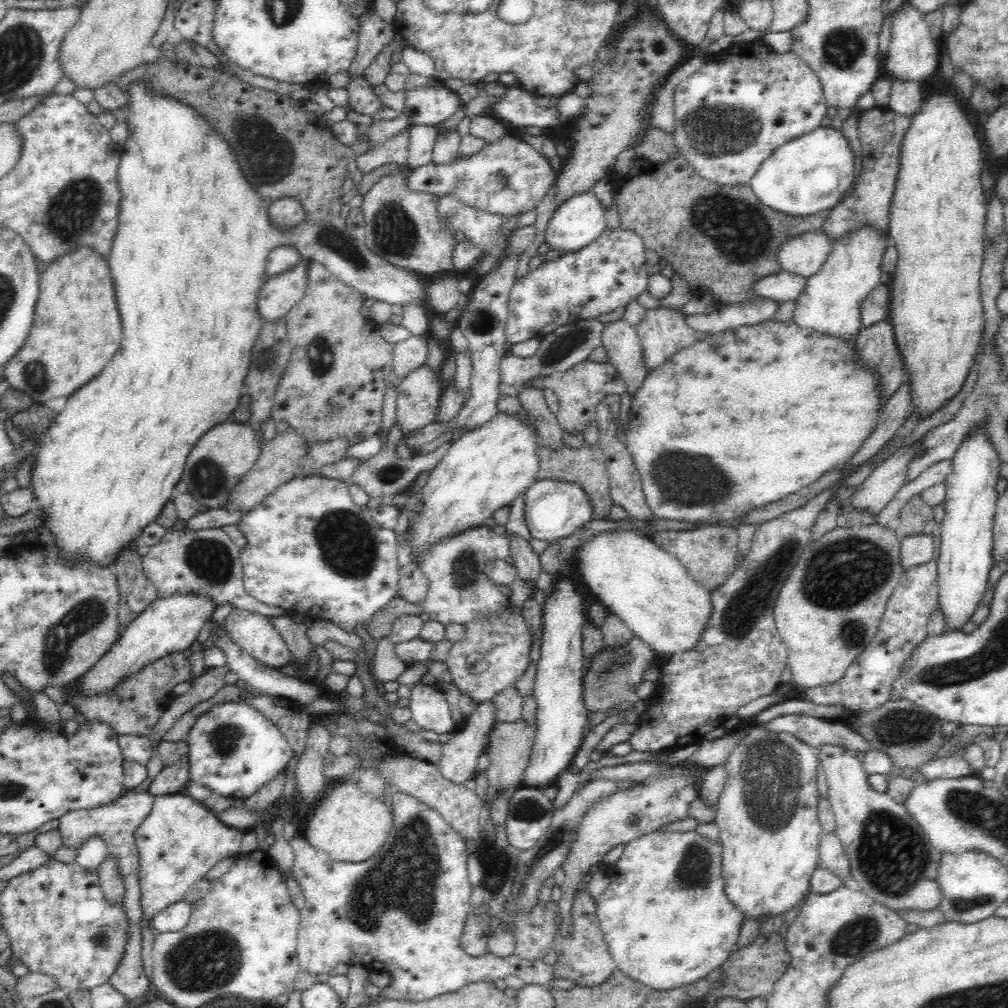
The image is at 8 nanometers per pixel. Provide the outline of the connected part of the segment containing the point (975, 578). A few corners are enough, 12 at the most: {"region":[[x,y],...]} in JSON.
{"region":[[984,423],[944,480],[938,605],[958,631],[993,568],[1001,458]]}

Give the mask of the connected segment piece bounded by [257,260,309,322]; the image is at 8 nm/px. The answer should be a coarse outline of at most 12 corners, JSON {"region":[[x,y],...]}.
{"region":[[308,261],[271,277],[260,289],[257,311],[276,322],[302,300]]}

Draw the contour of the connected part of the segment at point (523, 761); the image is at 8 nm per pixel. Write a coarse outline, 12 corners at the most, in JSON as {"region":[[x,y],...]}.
{"region":[[497,723],[484,755],[483,806],[520,787],[536,724]]}

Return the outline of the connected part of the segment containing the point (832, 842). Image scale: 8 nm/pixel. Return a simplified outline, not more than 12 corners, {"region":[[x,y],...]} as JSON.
{"region":[[819,834],[817,866],[850,884],[849,859],[838,835]]}

